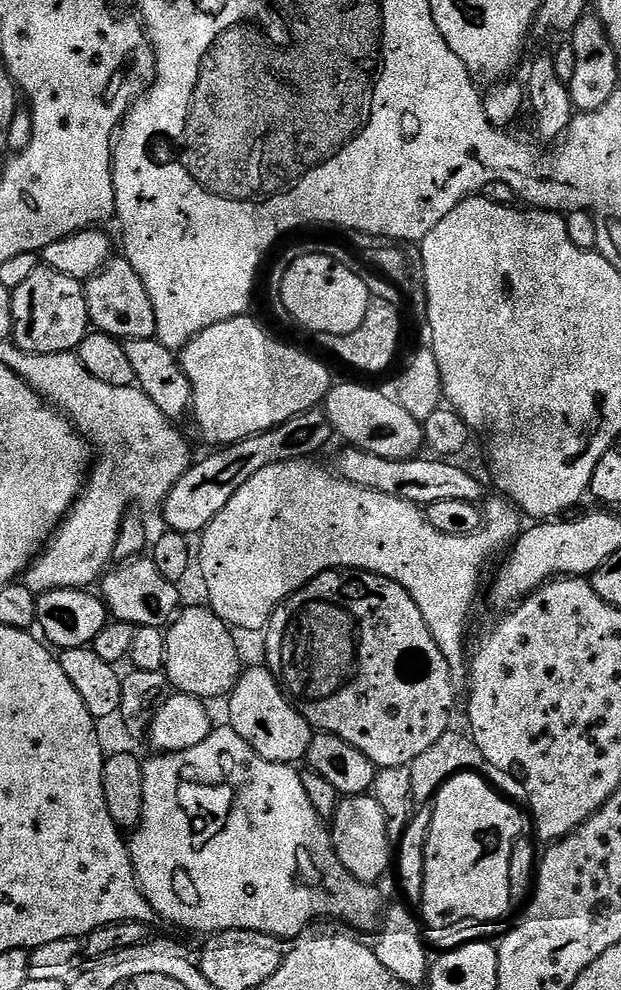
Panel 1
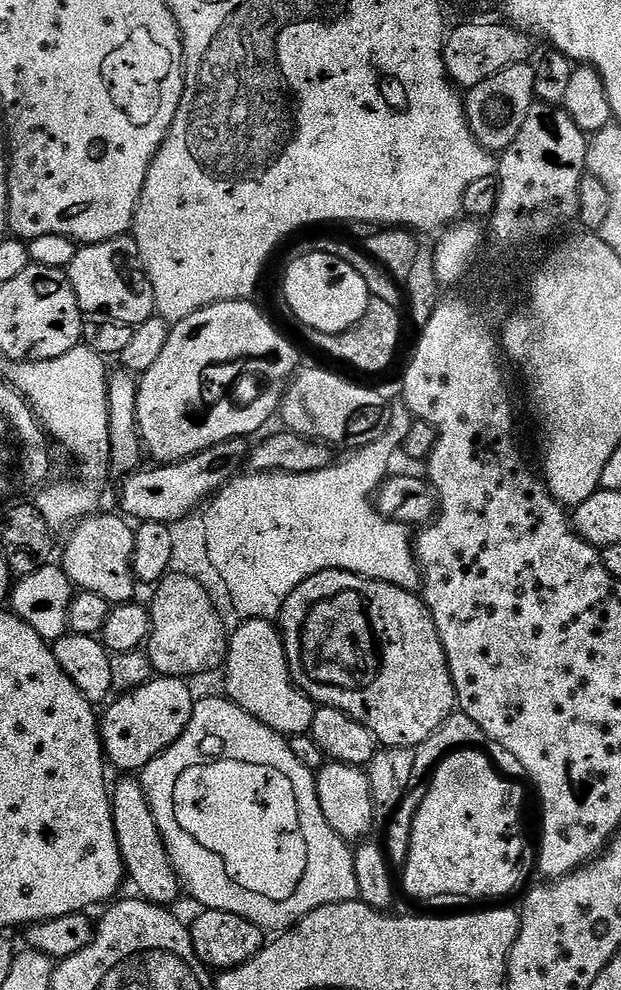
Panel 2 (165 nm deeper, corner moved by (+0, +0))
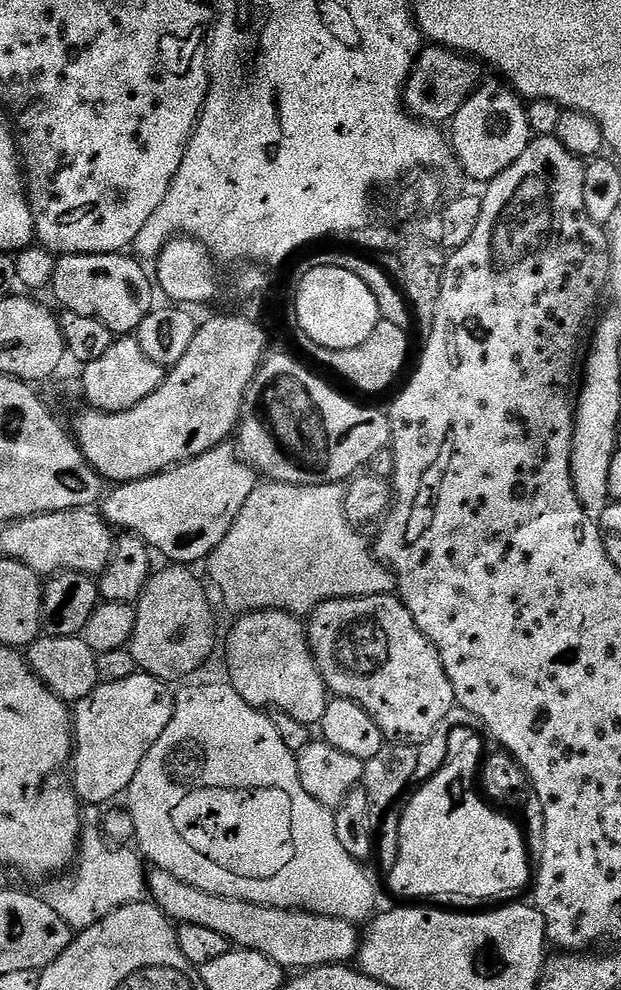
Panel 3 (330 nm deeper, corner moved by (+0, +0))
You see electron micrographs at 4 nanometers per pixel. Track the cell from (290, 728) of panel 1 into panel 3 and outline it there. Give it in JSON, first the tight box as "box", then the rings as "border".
{"box":[222,608,330,726],"border":[[[268,608],[265,612],[246,612],[239,617],[240,620],[228,632],[228,641],[223,641],[222,652],[228,659],[228,676],[232,688],[250,702],[250,706],[261,710],[275,710],[284,713],[309,726],[319,725],[322,714],[326,714],[326,706],[330,693],[324,675],[316,667],[312,655],[312,648],[308,645],[310,635],[305,621],[291,612],[279,612]]]}

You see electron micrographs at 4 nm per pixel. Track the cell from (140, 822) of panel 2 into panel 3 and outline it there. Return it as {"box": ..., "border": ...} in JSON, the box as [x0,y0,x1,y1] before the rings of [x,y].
{"box":[147,868,362,970],"border":[[[152,868],[147,878],[147,895],[151,903],[162,909],[169,920],[177,925],[206,926],[206,930],[222,934],[235,947],[266,954],[266,958],[278,962],[285,970],[322,968],[329,964],[347,965],[357,959],[362,932],[353,921],[222,898],[218,894],[198,890],[161,868]]]}

